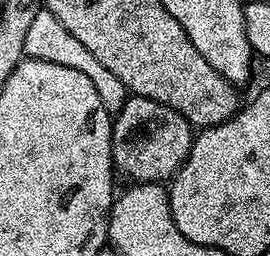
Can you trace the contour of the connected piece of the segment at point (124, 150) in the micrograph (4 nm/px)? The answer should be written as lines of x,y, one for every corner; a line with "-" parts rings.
134,95
128,96
127,101
121,107
121,111
114,114
111,126
111,159
114,168
120,174
128,177
128,182
141,185
152,183
167,183
174,178
191,150
191,144
195,141
193,126
186,121
173,107
165,107
153,99
145,99

